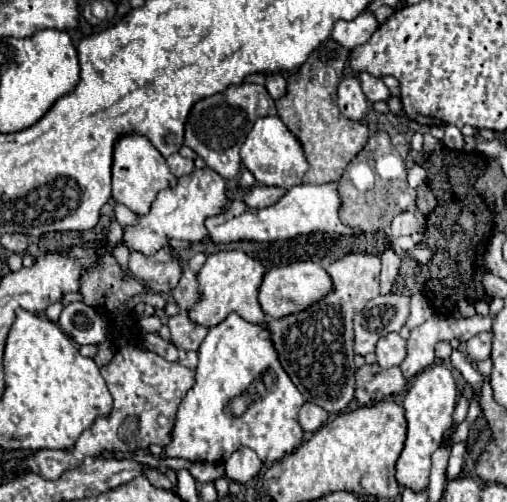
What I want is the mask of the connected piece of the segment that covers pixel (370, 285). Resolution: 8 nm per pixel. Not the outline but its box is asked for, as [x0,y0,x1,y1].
[266,254,380,414]

